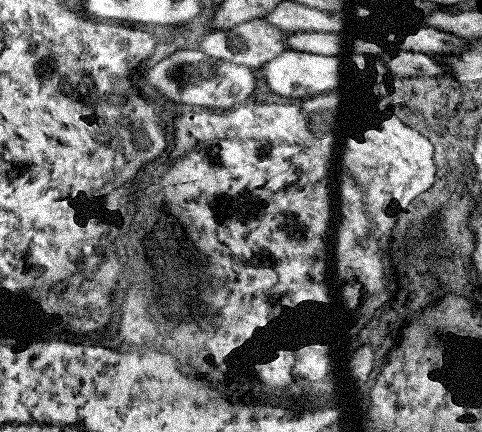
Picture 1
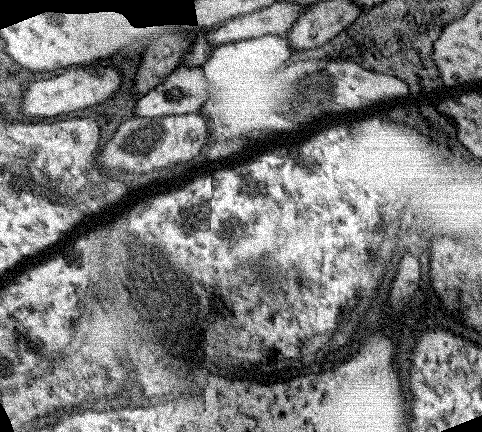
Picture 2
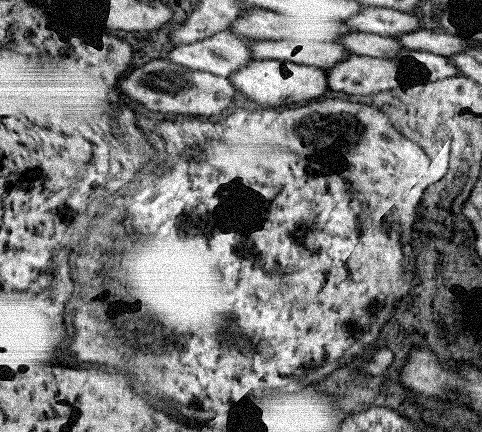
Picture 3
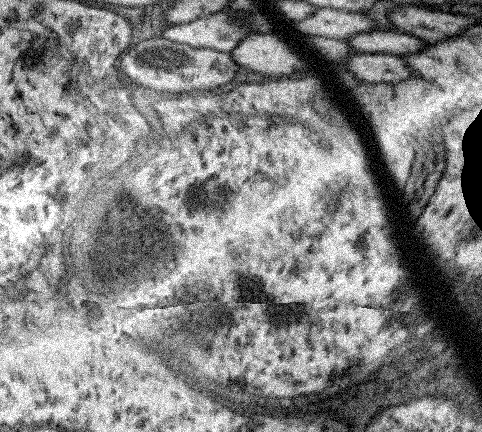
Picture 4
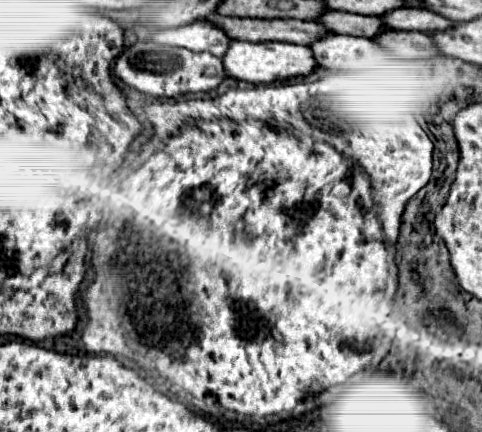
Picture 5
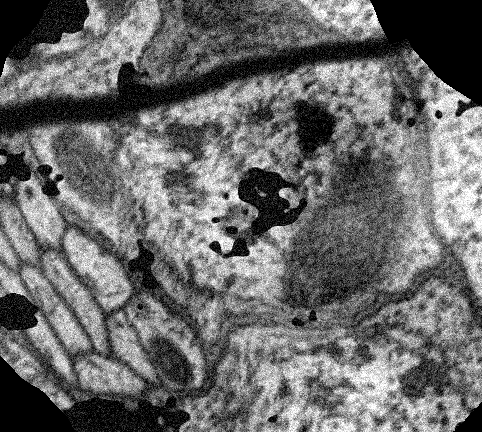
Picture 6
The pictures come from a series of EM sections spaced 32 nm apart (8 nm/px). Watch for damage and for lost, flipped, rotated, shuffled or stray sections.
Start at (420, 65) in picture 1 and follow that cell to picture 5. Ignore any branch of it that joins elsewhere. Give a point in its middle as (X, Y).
(405, 46)

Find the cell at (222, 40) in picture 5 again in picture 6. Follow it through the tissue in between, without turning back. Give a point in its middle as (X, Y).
(123, 342)

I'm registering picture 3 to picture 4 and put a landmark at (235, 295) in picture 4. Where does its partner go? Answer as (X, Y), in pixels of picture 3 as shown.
(211, 329)

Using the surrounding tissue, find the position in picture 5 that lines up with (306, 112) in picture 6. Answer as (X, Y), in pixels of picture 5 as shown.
(262, 325)

